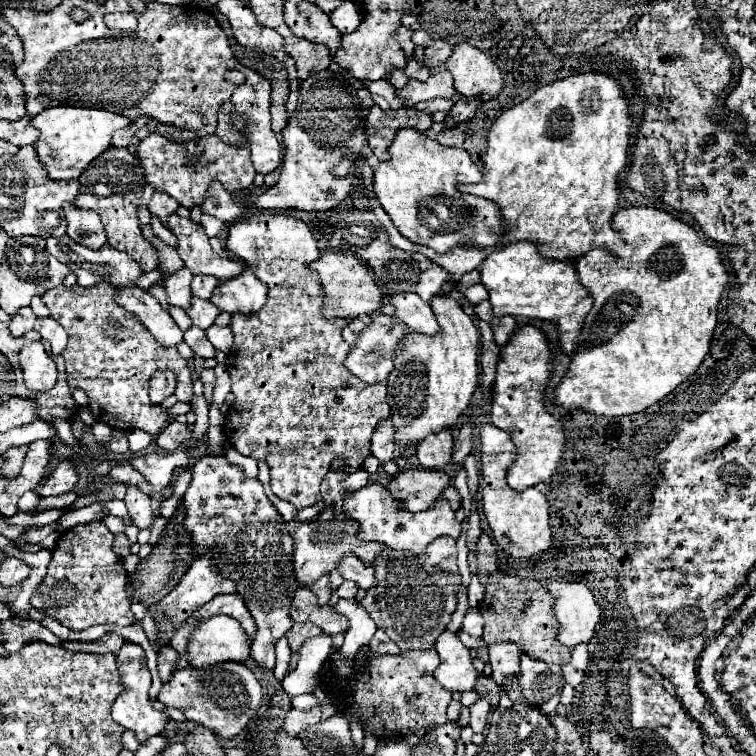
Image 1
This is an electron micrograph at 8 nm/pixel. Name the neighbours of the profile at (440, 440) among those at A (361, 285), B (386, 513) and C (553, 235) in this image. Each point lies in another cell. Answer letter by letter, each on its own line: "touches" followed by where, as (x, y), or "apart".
A: apart
B: apart
C: apart

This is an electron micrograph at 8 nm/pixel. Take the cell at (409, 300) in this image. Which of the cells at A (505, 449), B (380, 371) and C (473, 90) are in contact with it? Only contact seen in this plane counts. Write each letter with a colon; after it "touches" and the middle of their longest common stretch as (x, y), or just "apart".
A: apart
B: touches (404, 324)
C: apart

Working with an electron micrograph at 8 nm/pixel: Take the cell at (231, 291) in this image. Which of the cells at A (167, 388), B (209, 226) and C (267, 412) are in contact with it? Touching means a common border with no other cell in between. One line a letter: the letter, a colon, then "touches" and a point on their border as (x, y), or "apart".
A: apart
B: apart
C: touches (266, 296)

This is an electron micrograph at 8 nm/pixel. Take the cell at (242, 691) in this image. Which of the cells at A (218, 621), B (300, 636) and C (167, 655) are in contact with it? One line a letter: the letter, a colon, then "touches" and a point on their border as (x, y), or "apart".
A: touches (216, 664)
B: apart
C: touches (171, 676)

